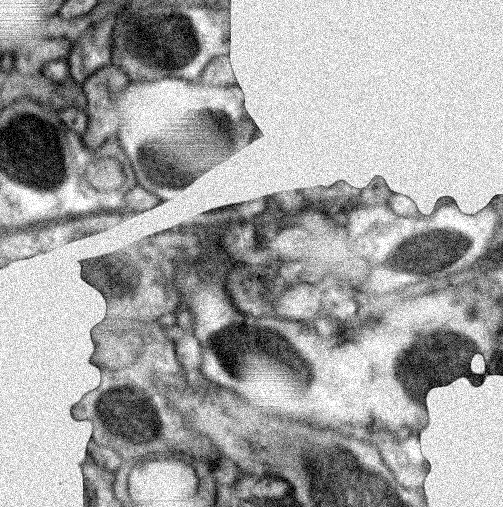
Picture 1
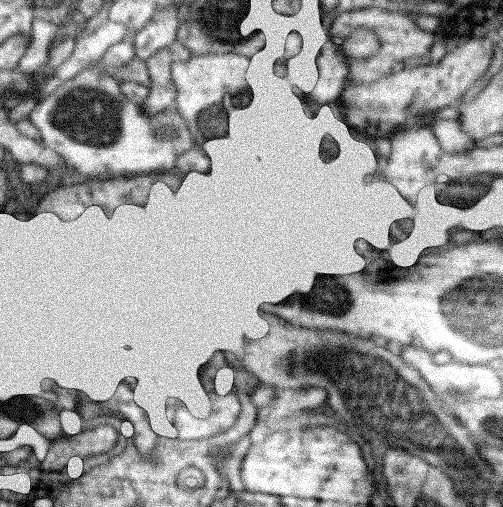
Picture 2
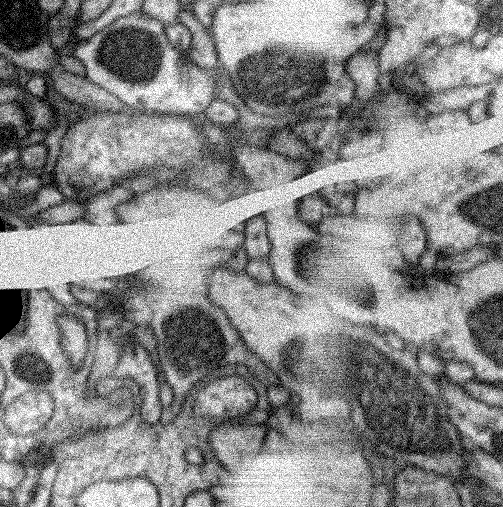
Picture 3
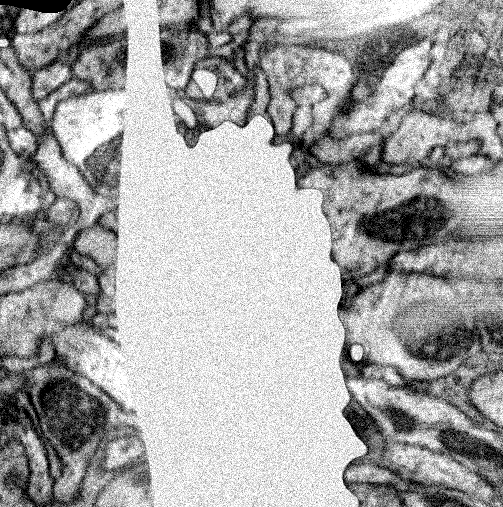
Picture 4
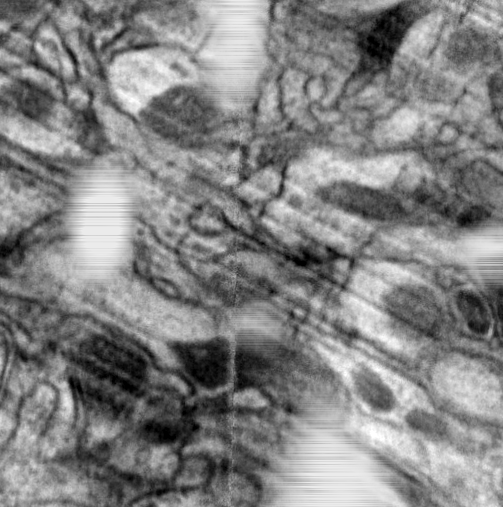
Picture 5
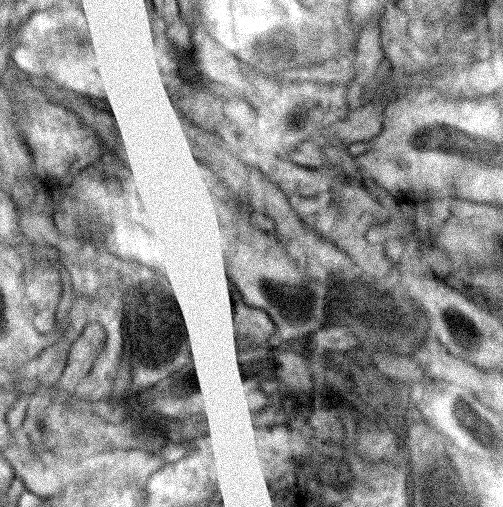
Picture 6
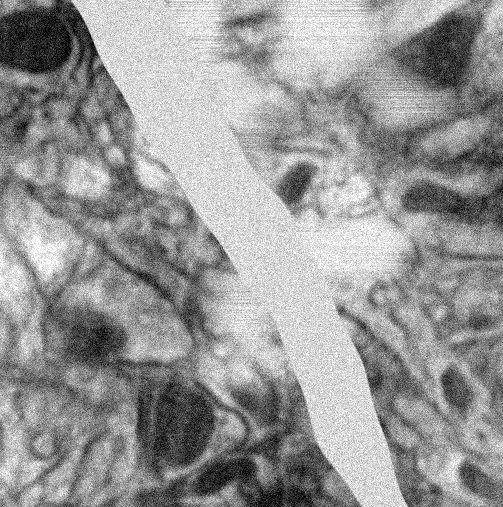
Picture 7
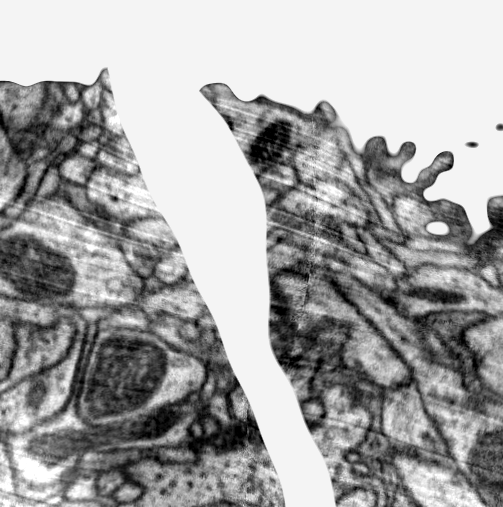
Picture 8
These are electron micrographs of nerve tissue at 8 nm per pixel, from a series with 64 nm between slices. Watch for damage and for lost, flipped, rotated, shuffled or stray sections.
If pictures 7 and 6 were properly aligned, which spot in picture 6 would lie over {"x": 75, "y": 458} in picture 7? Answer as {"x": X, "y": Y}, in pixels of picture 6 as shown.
{"x": 70, "y": 341}

